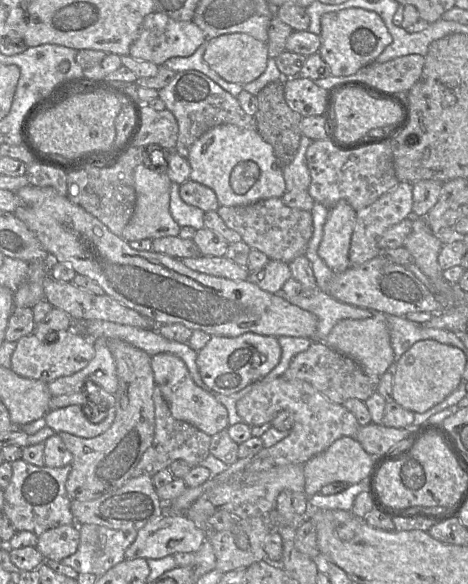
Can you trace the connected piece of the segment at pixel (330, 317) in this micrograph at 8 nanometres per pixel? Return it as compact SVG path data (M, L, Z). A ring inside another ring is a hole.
M302 287L302 293L296 296L288 296L283 290L274 294L316 316L317 329L314 341L325 342L331 329L340 320L373 317L373 313L370 310L339 302L319 289L313 292L304 292Z

